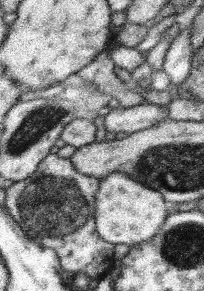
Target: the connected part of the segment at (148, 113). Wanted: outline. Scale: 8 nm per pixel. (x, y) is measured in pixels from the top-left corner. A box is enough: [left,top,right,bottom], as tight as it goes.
[104,102,168,133]

